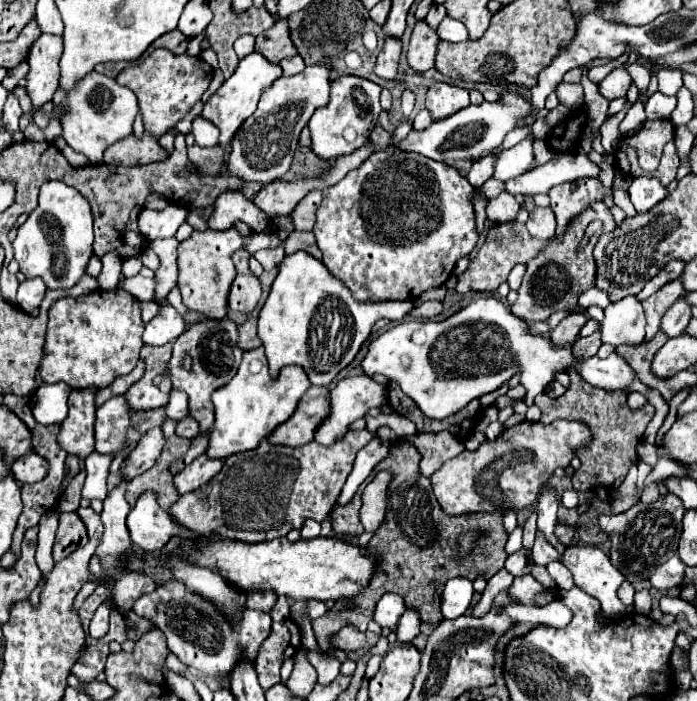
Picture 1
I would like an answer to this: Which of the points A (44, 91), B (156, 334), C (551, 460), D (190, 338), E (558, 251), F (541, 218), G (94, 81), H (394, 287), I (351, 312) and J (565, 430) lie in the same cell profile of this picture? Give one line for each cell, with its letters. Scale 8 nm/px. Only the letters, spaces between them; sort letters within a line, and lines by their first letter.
A
B
C J
D
E
F
G
H
I

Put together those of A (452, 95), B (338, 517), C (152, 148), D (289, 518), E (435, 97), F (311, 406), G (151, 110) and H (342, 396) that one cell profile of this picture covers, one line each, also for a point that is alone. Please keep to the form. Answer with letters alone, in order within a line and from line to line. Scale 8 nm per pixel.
A E
B
C
D
F
G
H

